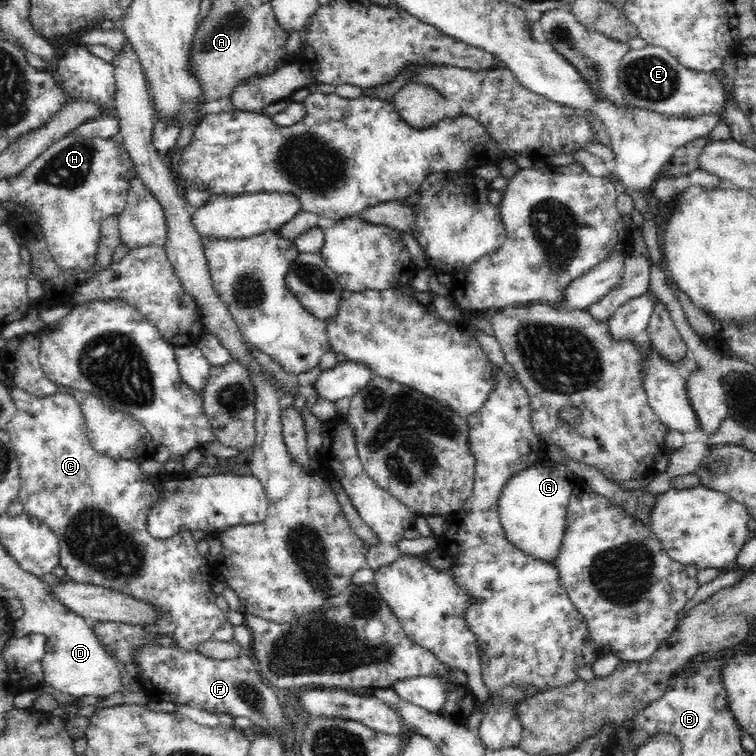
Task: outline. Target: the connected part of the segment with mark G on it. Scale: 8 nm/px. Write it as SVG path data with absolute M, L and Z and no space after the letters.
M548 458L532 464L524 471L512 476L502 488L498 499L499 519L507 540L516 548L543 562L552 562L558 556L566 532L567 508L571 493L575 487L582 483L581 479L574 474L563 462L552 462Z

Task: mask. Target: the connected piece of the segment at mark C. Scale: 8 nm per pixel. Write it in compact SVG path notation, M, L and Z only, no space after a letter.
M8 378L4 384L9 388L16 405L13 419L5 429L18 457L21 488L17 500L22 503L24 513L46 523L58 536L59 565L76 583L94 584L115 592L130 593L134 598L150 601L159 612L157 622L150 625L150 628L99 622L93 628L98 641L114 659L118 659L120 663L132 662L138 669L134 653L138 652L138 647L153 641L152 637L157 635L174 639L175 647L182 647L185 652L196 652L197 644L212 640L215 632L227 620L227 612L222 612L216 605L217 596L210 586L210 581L217 576L214 567L198 553L197 542L192 537L190 528L182 528L171 537L154 537L150 535L146 524L148 512L161 500L163 475L145 473L136 461L109 458L92 448L83 412L79 402L71 395L57 393L40 398L14 387Z

